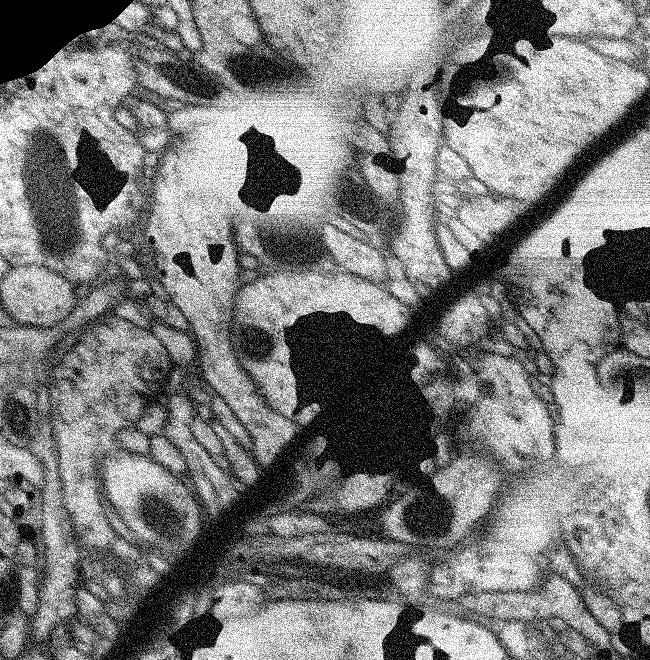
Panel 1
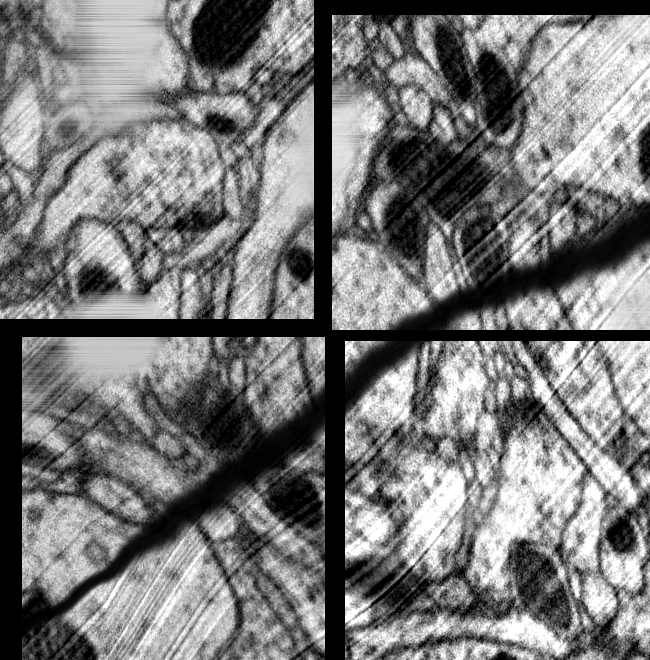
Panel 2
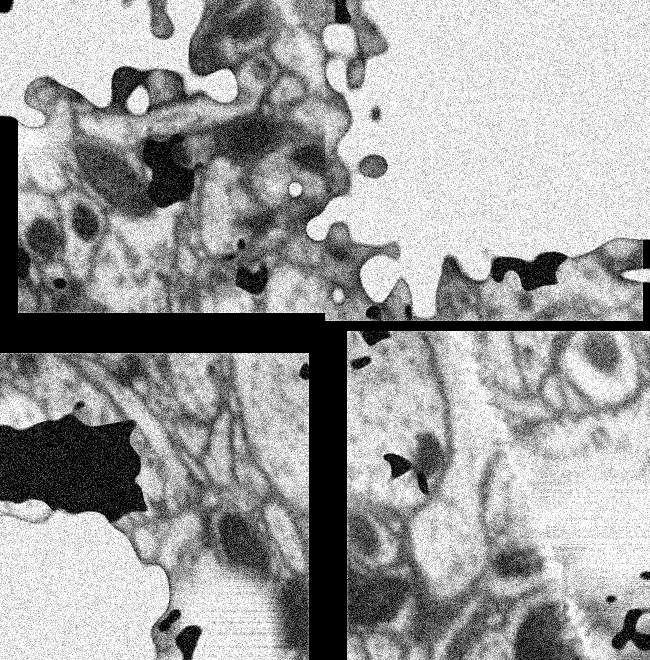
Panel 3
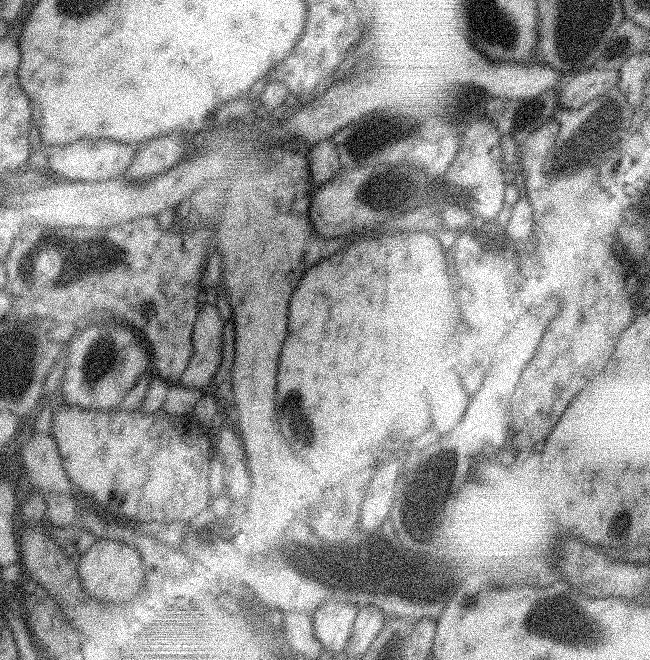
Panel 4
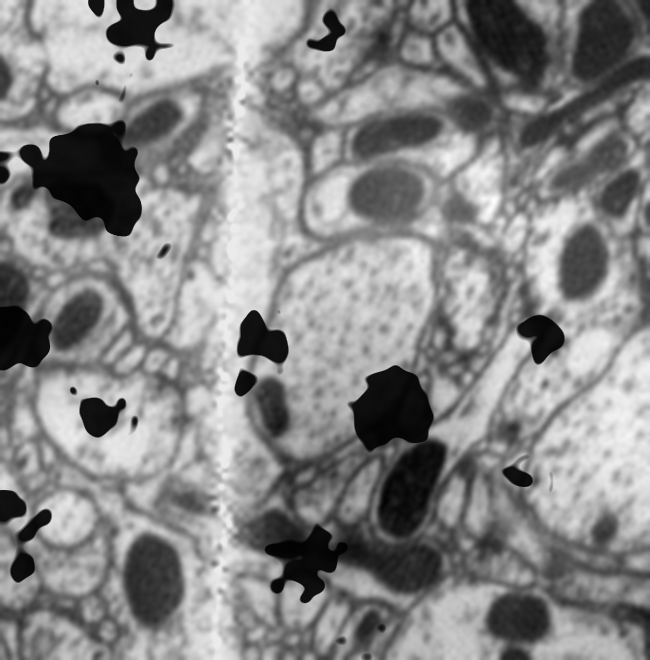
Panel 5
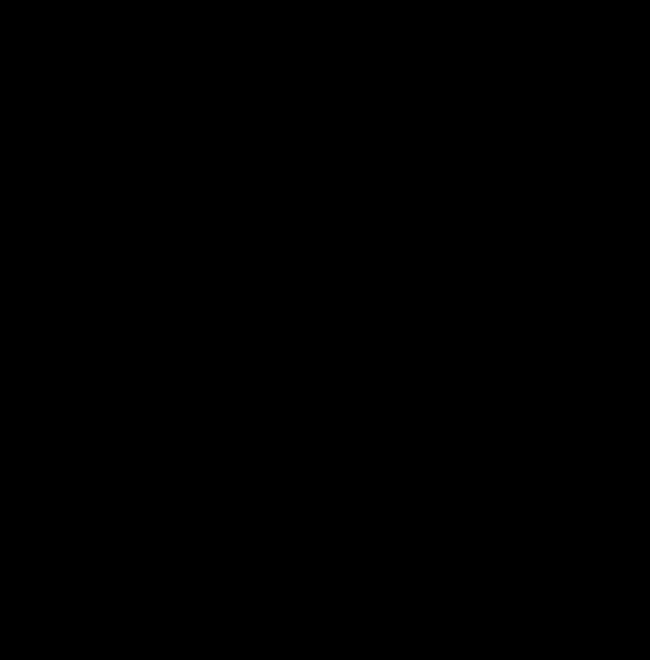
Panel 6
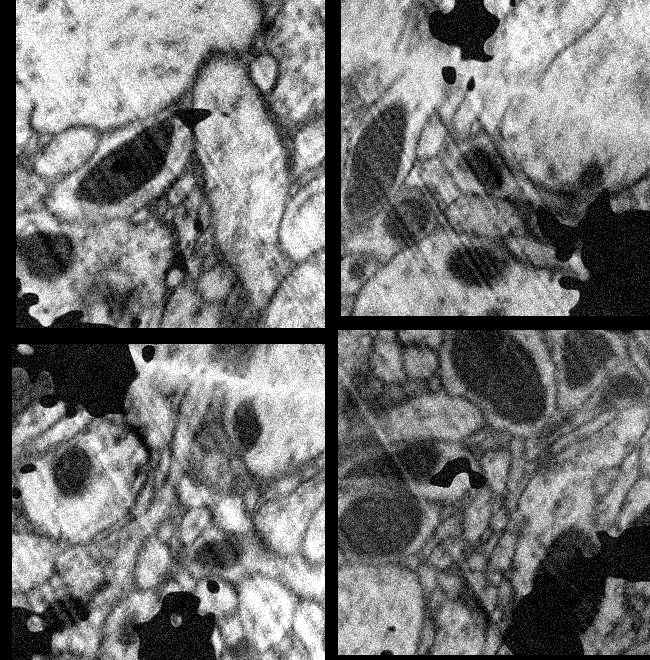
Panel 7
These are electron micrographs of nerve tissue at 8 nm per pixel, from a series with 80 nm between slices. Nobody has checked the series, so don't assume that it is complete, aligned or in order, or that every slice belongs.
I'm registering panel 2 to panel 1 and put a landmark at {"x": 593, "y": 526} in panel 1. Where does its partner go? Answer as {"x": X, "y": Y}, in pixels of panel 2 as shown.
{"x": 412, "y": 652}

